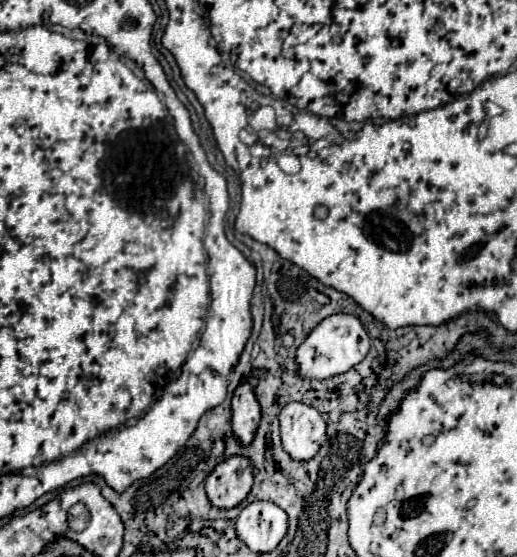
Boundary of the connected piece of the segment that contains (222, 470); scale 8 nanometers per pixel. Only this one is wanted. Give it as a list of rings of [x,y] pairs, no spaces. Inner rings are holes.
[[[237,455],[225,459],[207,477],[207,497],[219,509],[237,507],[251,491],[253,473],[249,459]]]

